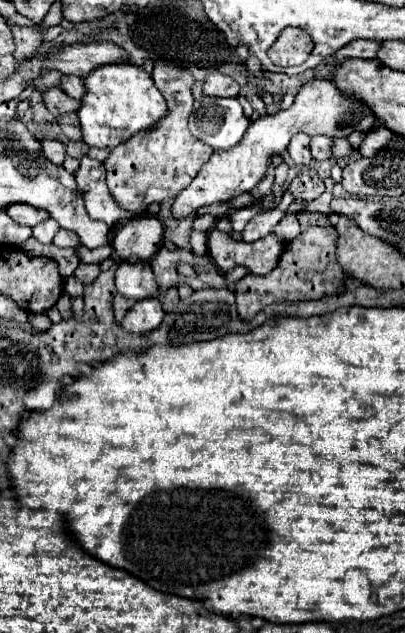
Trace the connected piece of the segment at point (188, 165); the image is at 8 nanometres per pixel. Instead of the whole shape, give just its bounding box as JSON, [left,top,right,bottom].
[103,64,213,216]

